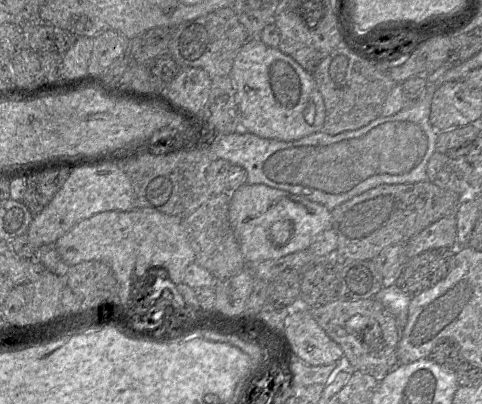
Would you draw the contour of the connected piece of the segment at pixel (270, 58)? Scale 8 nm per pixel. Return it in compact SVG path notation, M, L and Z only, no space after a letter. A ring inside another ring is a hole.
M251 37L234 60L230 73L235 86L236 103L240 113L240 128L260 138L292 142L320 132L325 122L325 106L312 73L303 69L279 48L265 45L258 37Z

